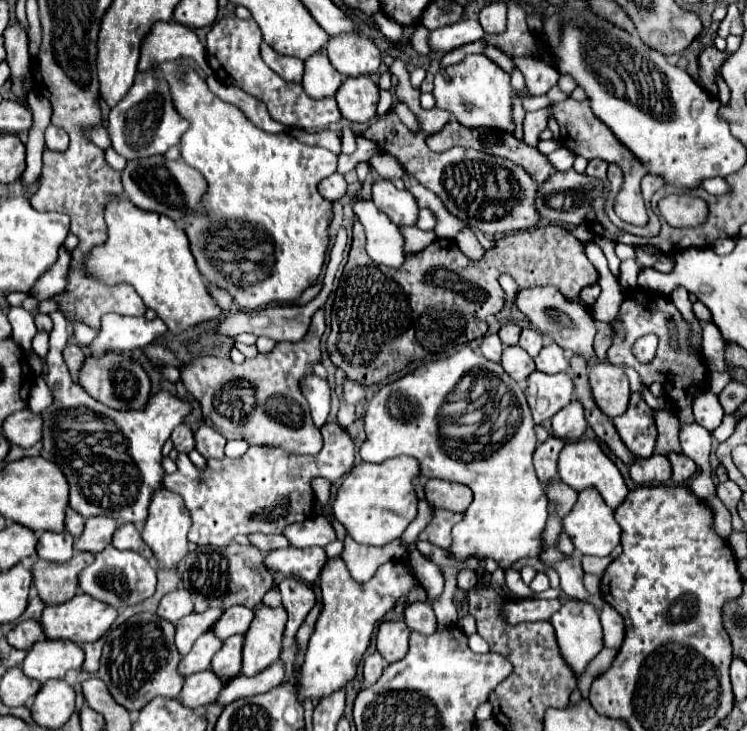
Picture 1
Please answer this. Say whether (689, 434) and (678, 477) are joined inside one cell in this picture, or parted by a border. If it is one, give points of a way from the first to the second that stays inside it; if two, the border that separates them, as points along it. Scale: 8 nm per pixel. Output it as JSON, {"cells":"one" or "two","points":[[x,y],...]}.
{"cells":"two","points":[[683,455],[691,458],[691,460],[693,460],[693,462],[695,462],[695,464],[698,466],[699,470]]}

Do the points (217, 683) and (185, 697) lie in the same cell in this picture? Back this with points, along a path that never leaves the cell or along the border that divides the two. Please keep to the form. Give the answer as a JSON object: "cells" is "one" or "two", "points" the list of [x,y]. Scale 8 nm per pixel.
{"cells":"one","points":[[201,690]]}

